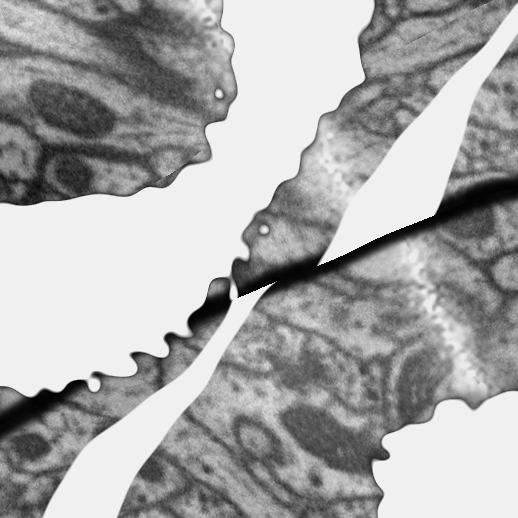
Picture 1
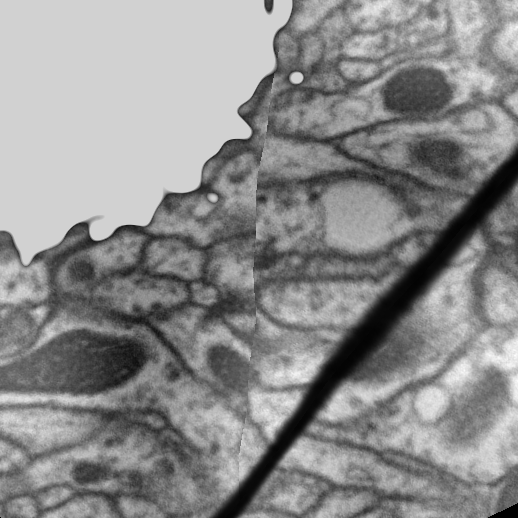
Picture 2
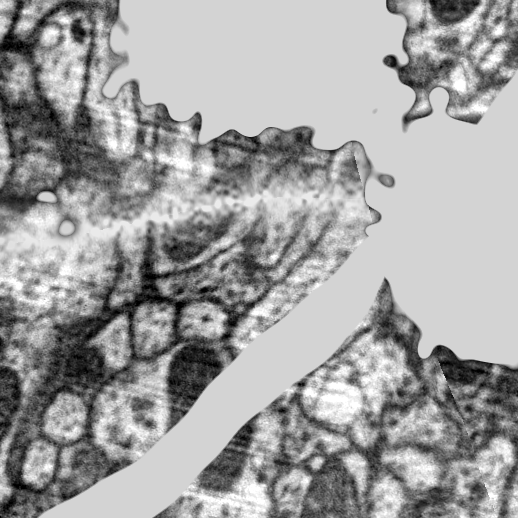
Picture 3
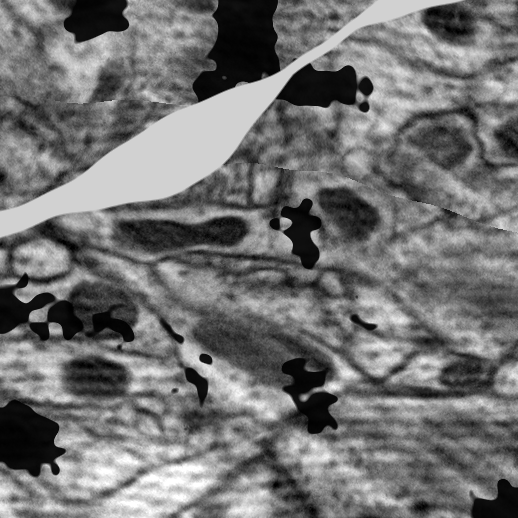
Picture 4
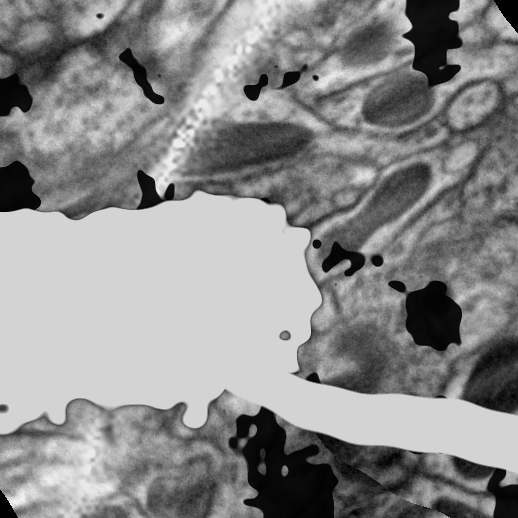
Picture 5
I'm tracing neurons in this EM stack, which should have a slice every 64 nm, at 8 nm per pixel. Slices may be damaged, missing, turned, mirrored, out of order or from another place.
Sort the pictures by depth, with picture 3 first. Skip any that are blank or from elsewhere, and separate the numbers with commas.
3, 5, 4, 1, 2

